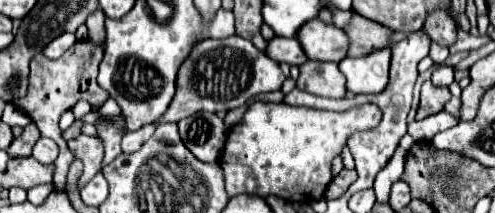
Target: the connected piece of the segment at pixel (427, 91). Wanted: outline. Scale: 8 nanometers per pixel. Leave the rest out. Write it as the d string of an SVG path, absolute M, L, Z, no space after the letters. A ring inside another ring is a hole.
M425 80L423 88L421 88L421 102L419 102L419 110L417 110L415 120L423 120L431 114L441 112L449 98L451 98L449 88L437 88L437 86L433 86L431 80Z

